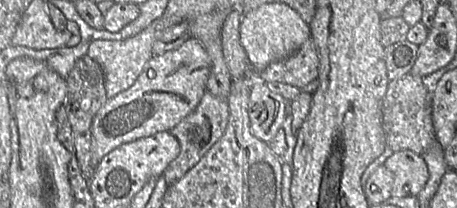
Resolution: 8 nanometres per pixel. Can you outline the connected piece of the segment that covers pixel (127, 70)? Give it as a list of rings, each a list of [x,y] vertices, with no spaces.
[[[160,17],[154,20],[145,30],[131,38],[125,40],[96,40],[90,44],[87,55],[102,67],[105,76],[105,90],[109,99],[127,90],[135,83],[146,63],[152,57],[152,48],[159,34],[180,22],[178,17]]]

